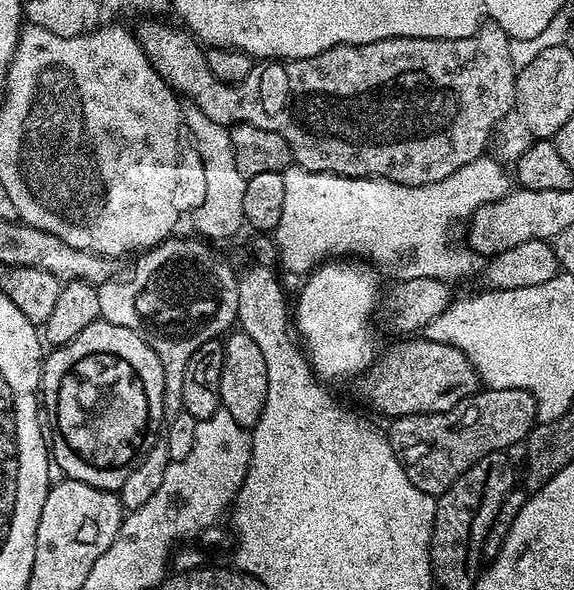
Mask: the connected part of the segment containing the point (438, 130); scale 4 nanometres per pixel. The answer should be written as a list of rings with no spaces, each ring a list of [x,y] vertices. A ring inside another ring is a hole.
[[[149,18],[135,28],[137,41],[141,43],[141,49],[147,54],[151,66],[169,84],[174,92],[189,99],[192,107],[203,110],[211,122],[219,122],[226,126],[235,124],[250,124],[259,126],[263,130],[275,130],[275,134],[283,134],[287,138],[287,146],[291,146],[293,164],[298,168],[306,168],[312,172],[334,172],[340,176],[382,176],[391,182],[399,182],[403,186],[423,186],[431,182],[439,182],[459,166],[467,166],[467,162],[475,162],[475,158],[486,155],[487,145],[493,139],[493,131],[498,122],[514,111],[517,98],[517,72],[511,62],[511,50],[509,49],[510,36],[503,31],[498,24],[486,22],[475,30],[467,38],[387,38],[379,42],[367,42],[366,44],[340,44],[331,50],[319,53],[318,56],[303,58],[302,60],[287,60],[284,62],[261,62],[243,78],[241,84],[224,84],[211,74],[211,66],[207,66],[205,52],[199,47],[198,41],[188,31],[180,27],[172,28],[169,24],[160,24],[157,18]]]

